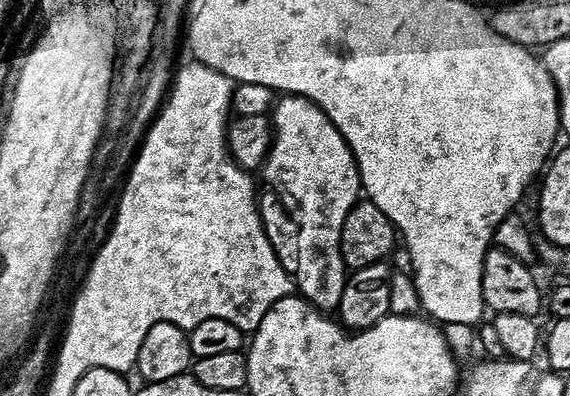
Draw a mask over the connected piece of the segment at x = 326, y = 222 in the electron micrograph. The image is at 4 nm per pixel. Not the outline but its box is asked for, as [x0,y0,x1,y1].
[261,95,361,311]

